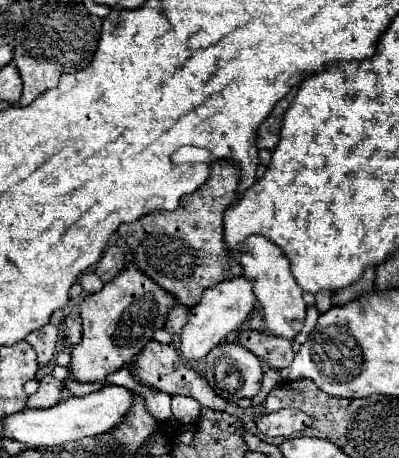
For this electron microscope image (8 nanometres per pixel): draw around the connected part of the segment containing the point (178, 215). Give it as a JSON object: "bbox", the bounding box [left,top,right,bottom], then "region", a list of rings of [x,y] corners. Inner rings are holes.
{"bbox":[119,161,241,307],"region":[[[225,161],[211,165],[211,177],[191,195],[183,197],[175,211],[149,213],[119,227],[119,237],[129,245],[133,263],[179,303],[193,307],[205,289],[241,275],[237,259],[229,257],[223,243],[223,213],[237,199],[237,169]]]}

